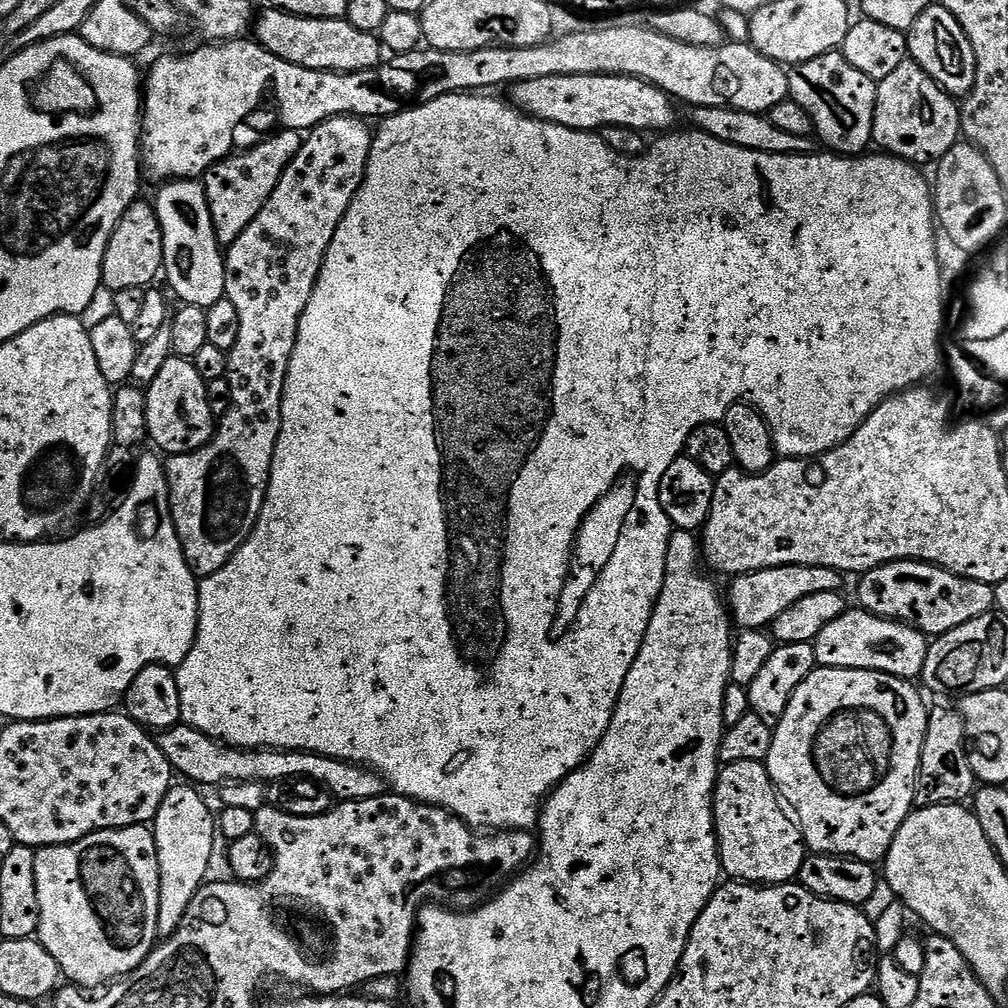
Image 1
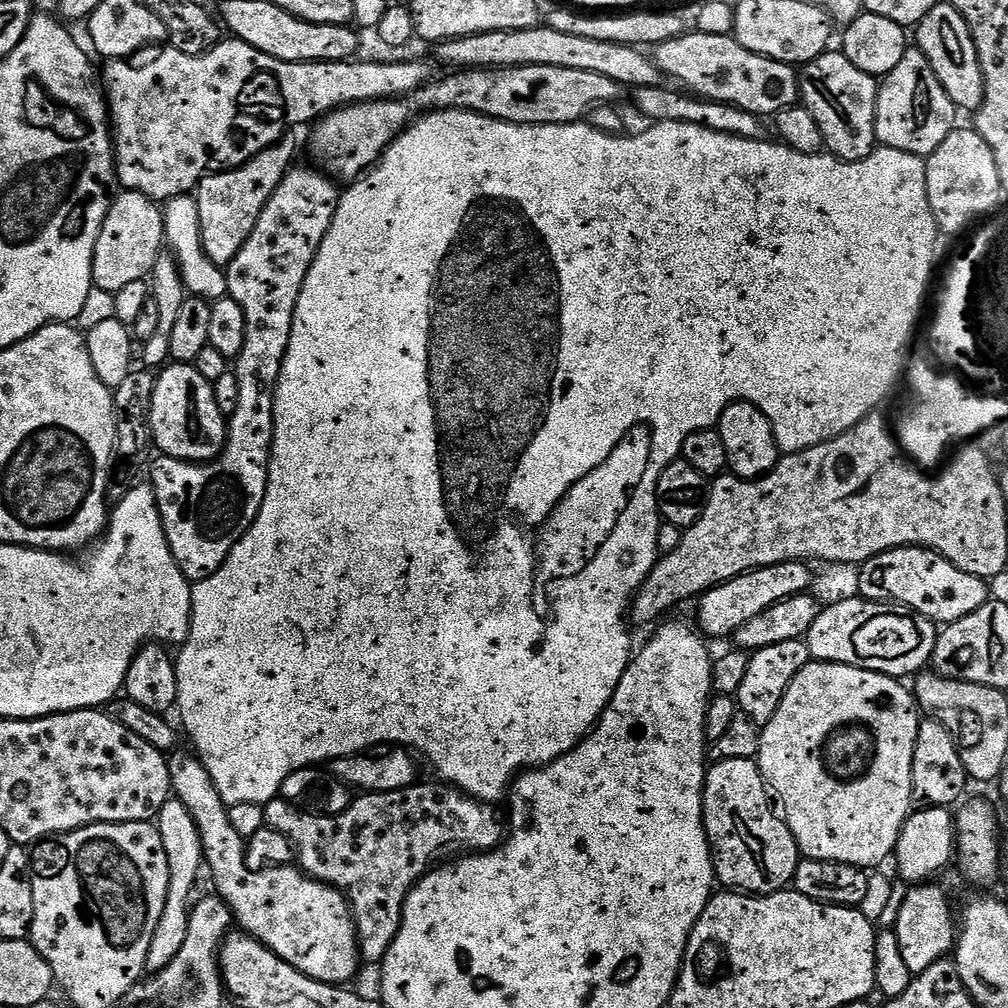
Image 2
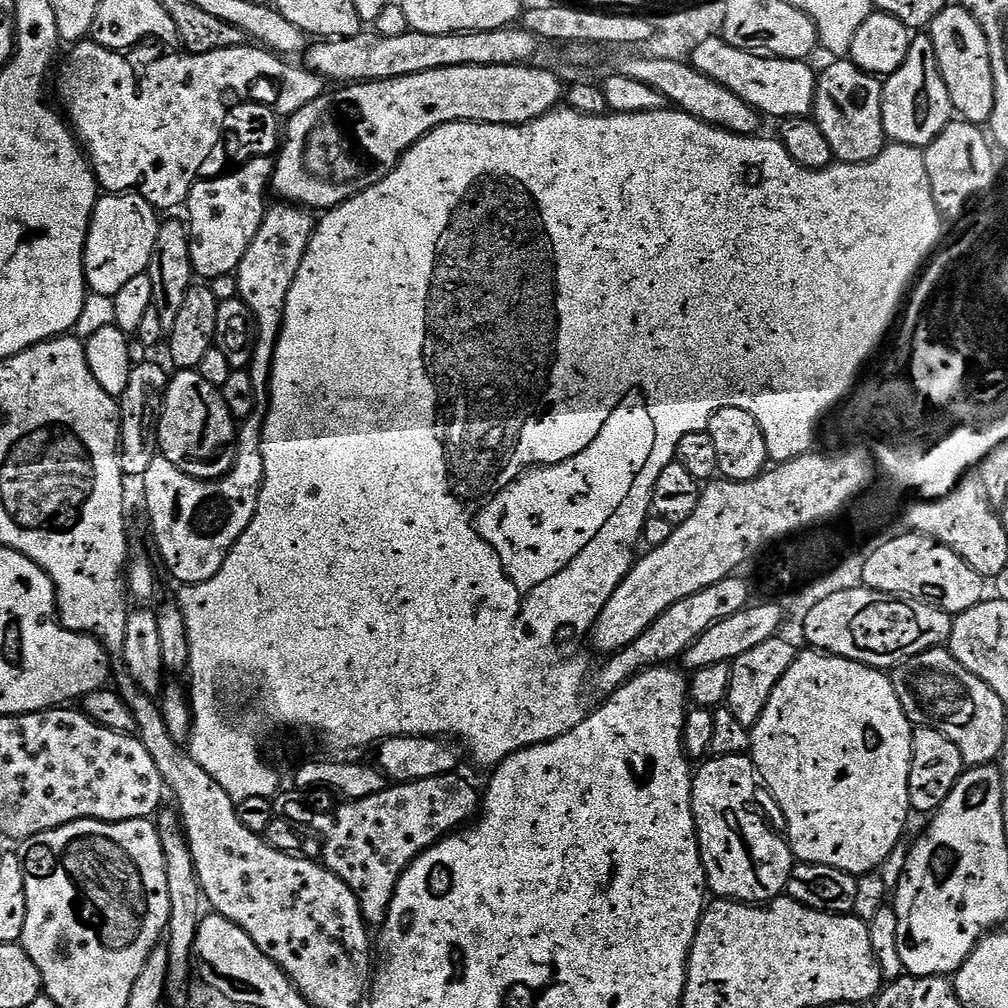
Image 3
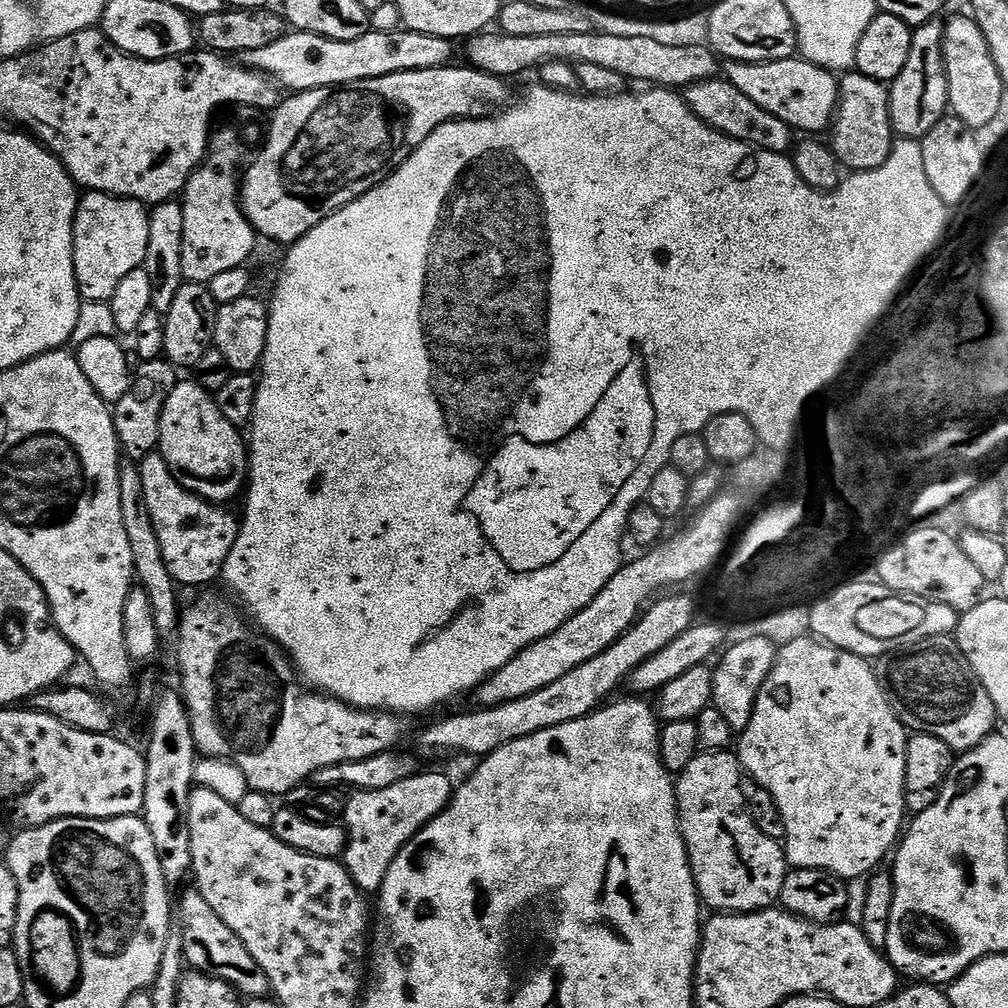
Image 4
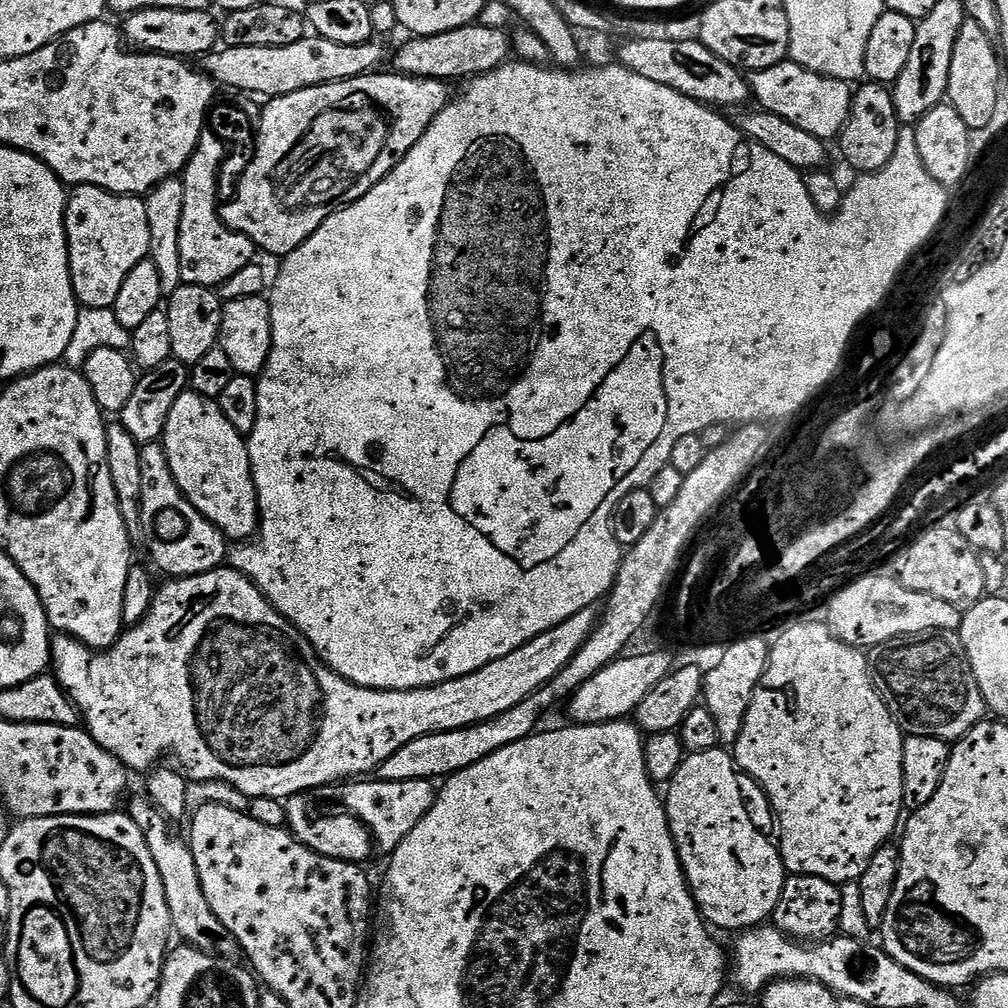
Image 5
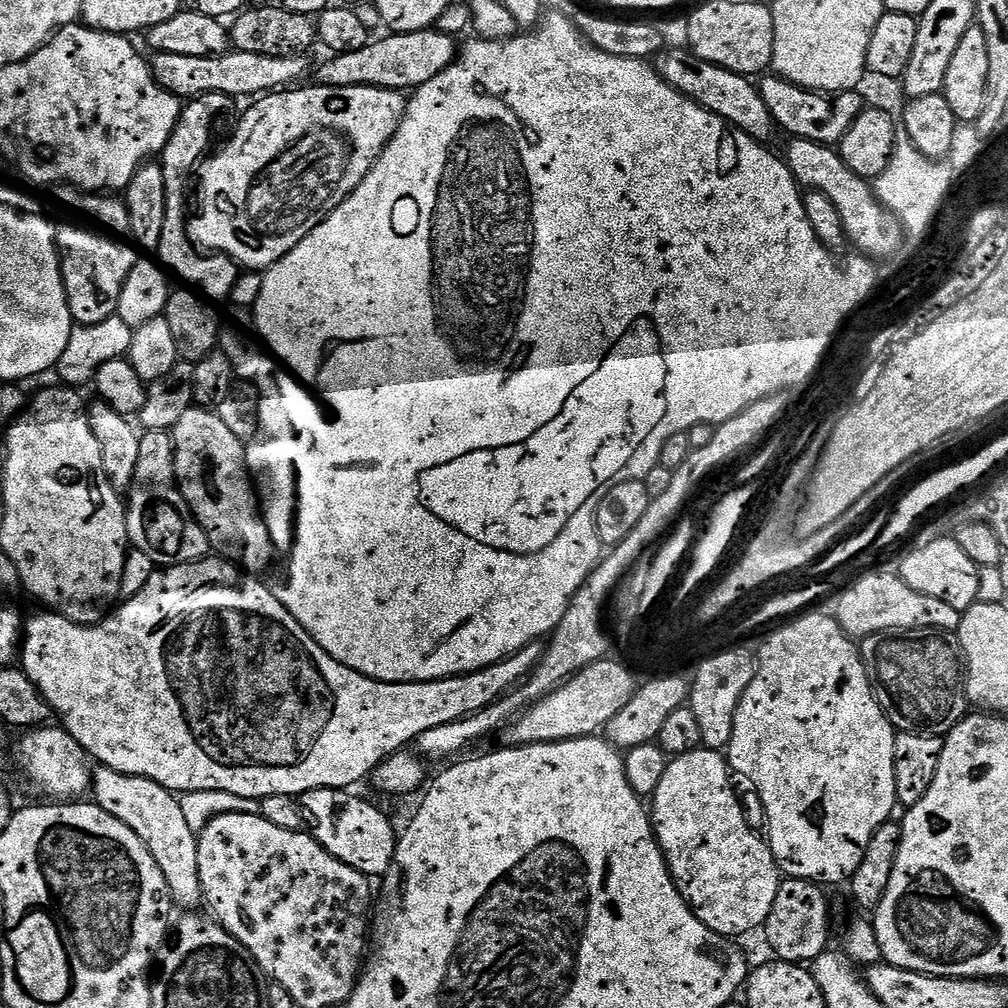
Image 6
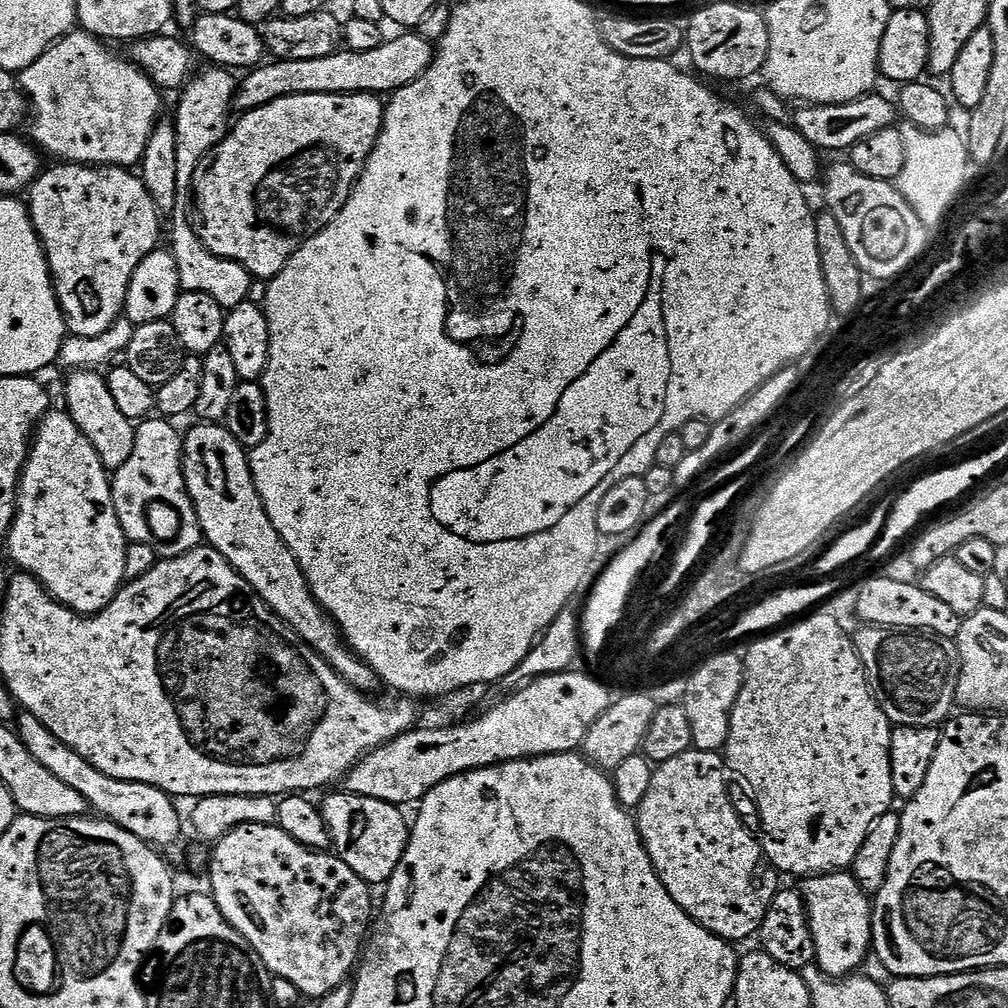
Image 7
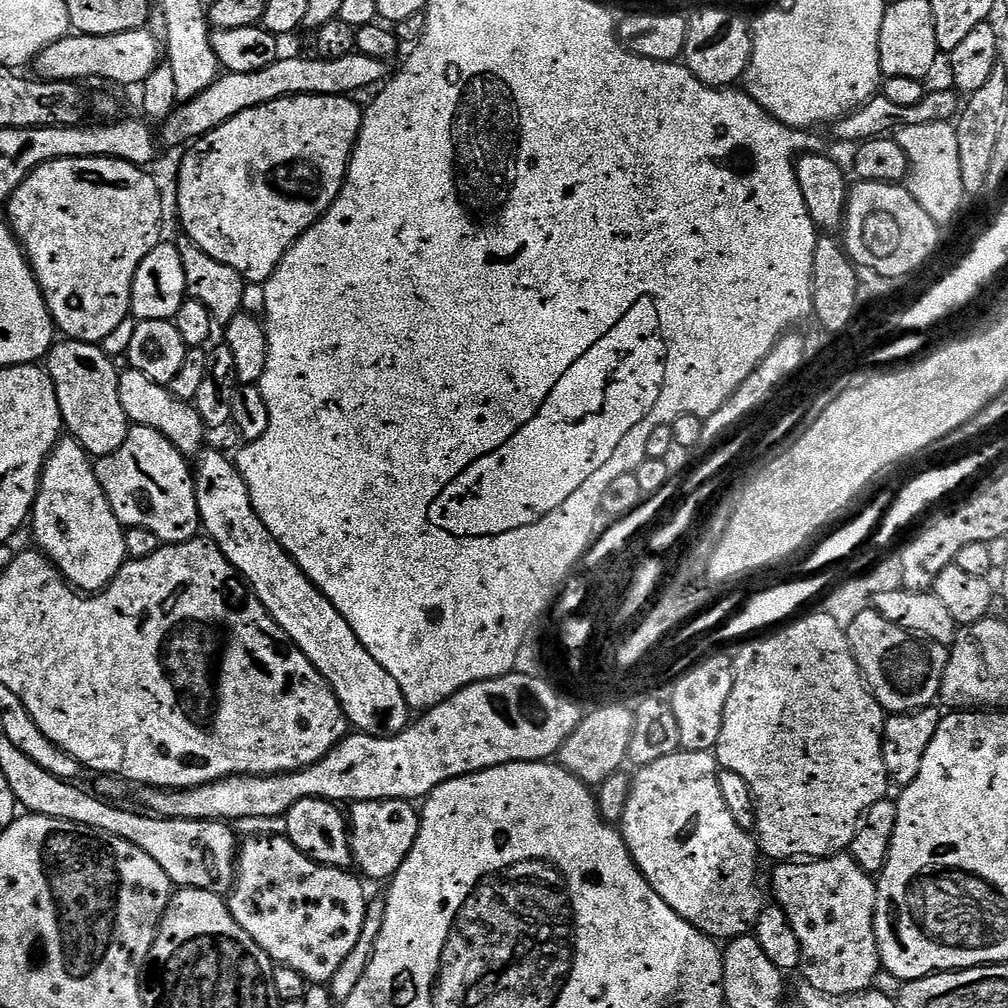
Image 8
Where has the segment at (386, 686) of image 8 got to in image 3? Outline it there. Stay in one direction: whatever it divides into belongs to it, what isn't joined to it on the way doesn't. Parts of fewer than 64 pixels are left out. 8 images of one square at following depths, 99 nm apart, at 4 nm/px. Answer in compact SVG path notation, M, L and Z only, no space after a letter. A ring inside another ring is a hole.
M180 370L175 373L168 381L168 389L164 395L164 404L160 407L160 423L158 425L158 452L159 455L170 458L170 462L174 462L174 466L178 466L178 470L182 470L182 474L193 476L199 480L221 480L231 469L232 463L236 461L236 446L238 443L238 424L233 420L230 410L224 401L223 391L214 386L210 386L210 382L206 382L206 378L202 378L199 370Z

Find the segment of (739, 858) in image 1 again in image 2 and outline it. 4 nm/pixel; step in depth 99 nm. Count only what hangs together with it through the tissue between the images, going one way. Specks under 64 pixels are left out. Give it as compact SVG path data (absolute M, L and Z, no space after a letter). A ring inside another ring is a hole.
M718 760L715 761L705 771L704 774L704 829L708 835L708 845L712 847L712 865L716 867L717 881L725 889L735 890L741 894L751 894L753 896L771 896L774 892L783 892L789 887L794 878L794 870L799 866L802 859L800 848L796 845L794 834L789 830L783 819L772 809L772 804L768 801L770 789L764 782L764 775L760 772L760 765L756 760Z

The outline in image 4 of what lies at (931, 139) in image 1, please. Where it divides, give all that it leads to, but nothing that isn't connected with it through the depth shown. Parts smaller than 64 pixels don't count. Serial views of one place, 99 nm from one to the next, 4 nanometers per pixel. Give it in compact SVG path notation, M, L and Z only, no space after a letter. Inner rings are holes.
M939 19L919 25L912 33L910 58L902 66L902 74L891 81L892 130L900 138L922 138L940 120L948 107L948 79L944 69L944 24Z

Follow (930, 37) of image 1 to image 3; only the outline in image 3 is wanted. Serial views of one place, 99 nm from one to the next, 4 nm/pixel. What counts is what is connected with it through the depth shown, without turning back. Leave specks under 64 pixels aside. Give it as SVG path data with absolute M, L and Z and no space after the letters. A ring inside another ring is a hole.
M952 2L932 19L930 35L955 115L972 124L987 125L994 110L994 74L990 70L990 46L986 46L982 26L974 22L974 14Z

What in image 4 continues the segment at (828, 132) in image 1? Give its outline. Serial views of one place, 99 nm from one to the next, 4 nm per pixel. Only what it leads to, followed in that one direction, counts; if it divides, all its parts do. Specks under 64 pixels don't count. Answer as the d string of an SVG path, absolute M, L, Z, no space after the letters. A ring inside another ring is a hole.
M849 70L839 77L840 103L830 125L830 147L836 159L852 172L869 172L890 158L894 143L892 130L892 97L885 81Z

